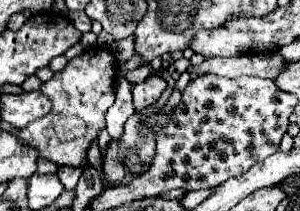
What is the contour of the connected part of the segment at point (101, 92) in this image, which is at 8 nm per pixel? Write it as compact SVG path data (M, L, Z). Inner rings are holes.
M89 49L71 59L63 71L55 73L41 87L41 93L53 105L51 113L41 121L33 121L25 129L17 129L17 135L21 135L25 143L37 143L43 159L51 159L57 165L85 169L89 165L87 151L99 131L105 129L105 113L115 101L113 59L113 53L107 49Z

